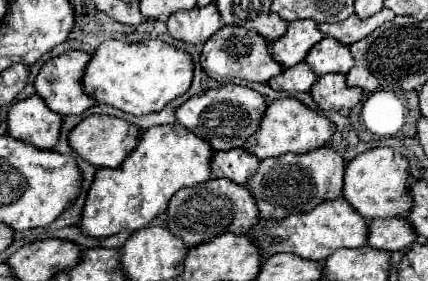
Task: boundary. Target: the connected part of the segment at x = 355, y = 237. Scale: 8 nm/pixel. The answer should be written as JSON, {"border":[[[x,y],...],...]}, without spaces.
{"border":[[[336,198],[330,202],[318,204],[312,212],[306,214],[292,214],[284,220],[264,220],[260,218],[256,226],[250,228],[248,238],[260,250],[262,258],[274,256],[278,252],[290,252],[304,260],[324,262],[334,250],[338,248],[360,248],[366,244],[368,222],[354,212],[354,208],[344,200]]]}

